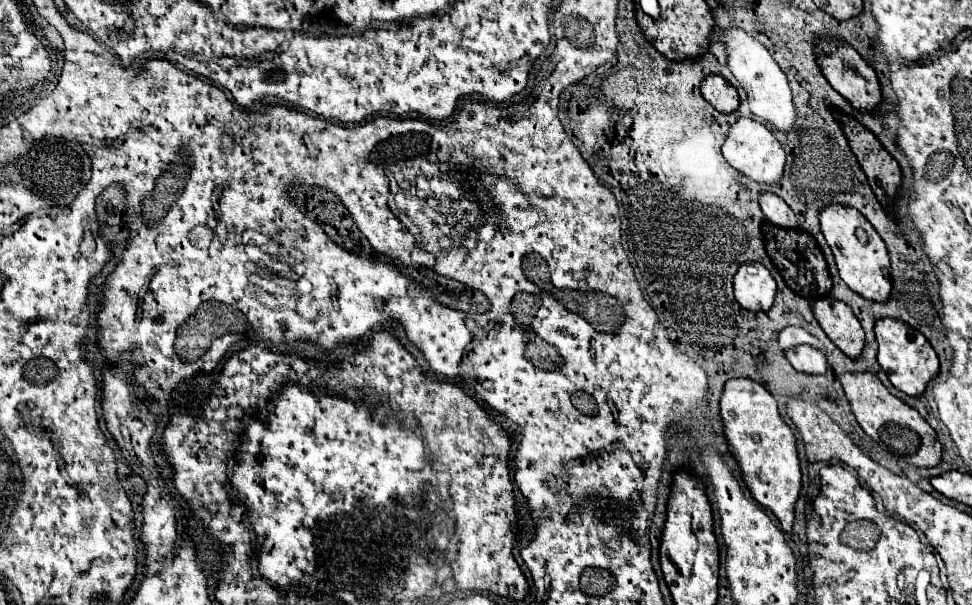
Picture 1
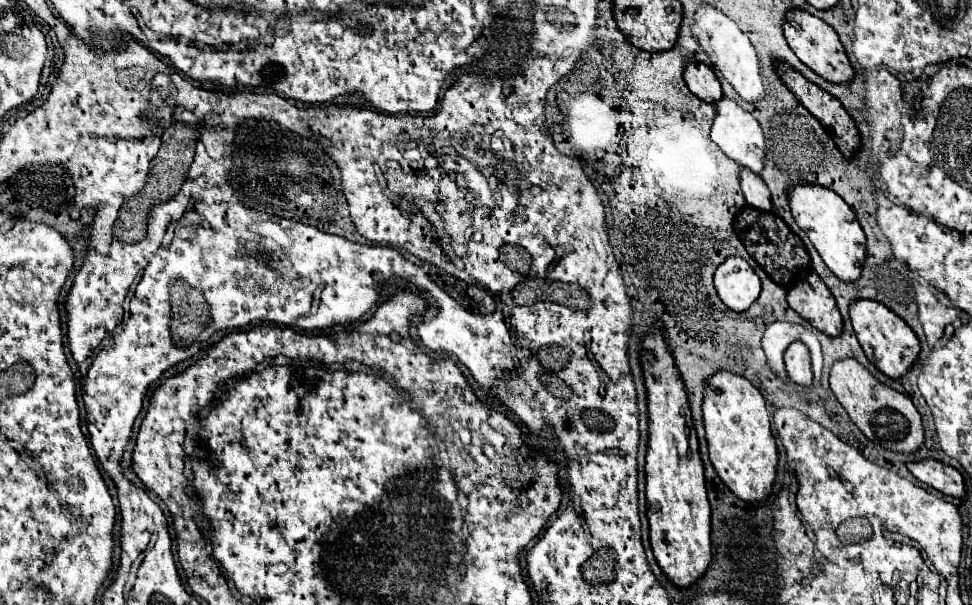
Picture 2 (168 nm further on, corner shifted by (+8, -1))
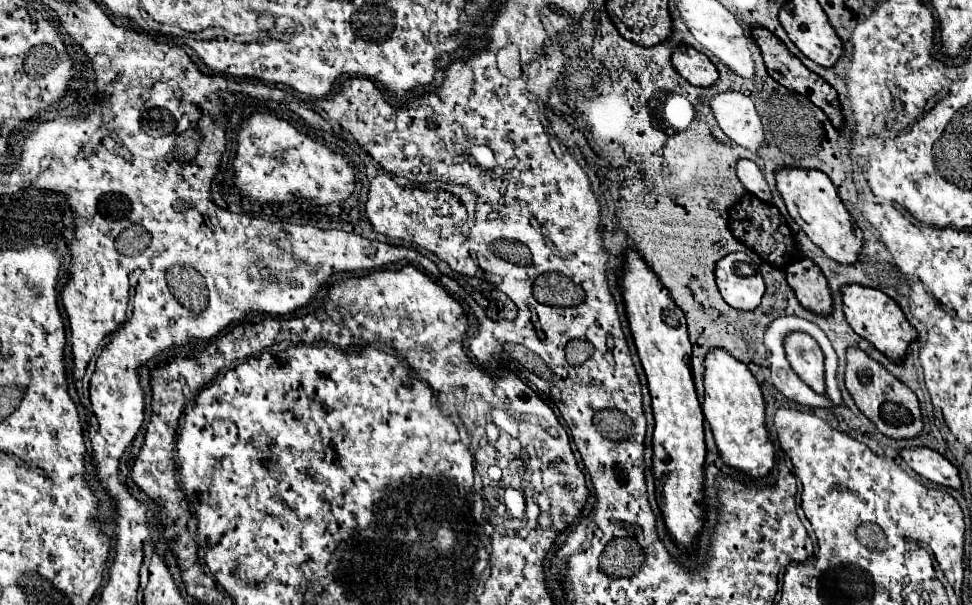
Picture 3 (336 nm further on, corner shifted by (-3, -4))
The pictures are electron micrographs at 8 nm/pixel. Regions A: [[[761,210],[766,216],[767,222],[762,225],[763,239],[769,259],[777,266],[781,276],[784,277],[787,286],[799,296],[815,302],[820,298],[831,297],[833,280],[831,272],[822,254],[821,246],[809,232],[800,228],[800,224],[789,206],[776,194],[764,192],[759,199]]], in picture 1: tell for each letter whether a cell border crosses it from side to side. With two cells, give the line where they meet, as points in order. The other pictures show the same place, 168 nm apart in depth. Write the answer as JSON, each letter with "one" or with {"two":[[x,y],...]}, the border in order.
{"A":{"two":[[767,221],[780,227],[799,228]]}}

